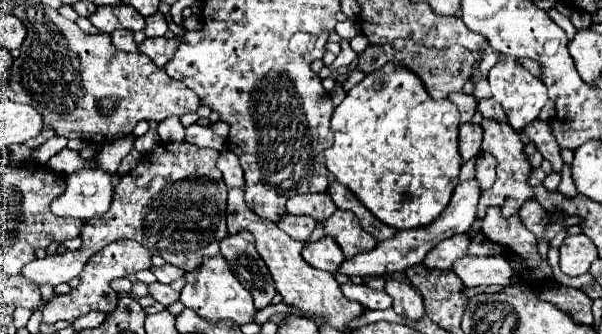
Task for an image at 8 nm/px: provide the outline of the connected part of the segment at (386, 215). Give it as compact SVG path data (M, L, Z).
M383 66L383 70L377 70L375 74L365 76L365 80L361 84L357 84L347 96L345 100L335 108L333 118L331 118L331 130L333 130L333 146L325 150L325 166L327 170L341 182L345 184L371 212L373 216L377 216L383 224L395 228L395 230L409 230L409 228L423 228L429 226L433 222L433 218L439 218L439 214L447 208L451 194L455 190L455 186L459 184L459 170L461 170L461 156L457 150L457 130L459 130L459 112L455 110L455 106L449 100L433 100L429 98L423 82L419 80L419 76L411 74L411 70L401 68L401 66Z

